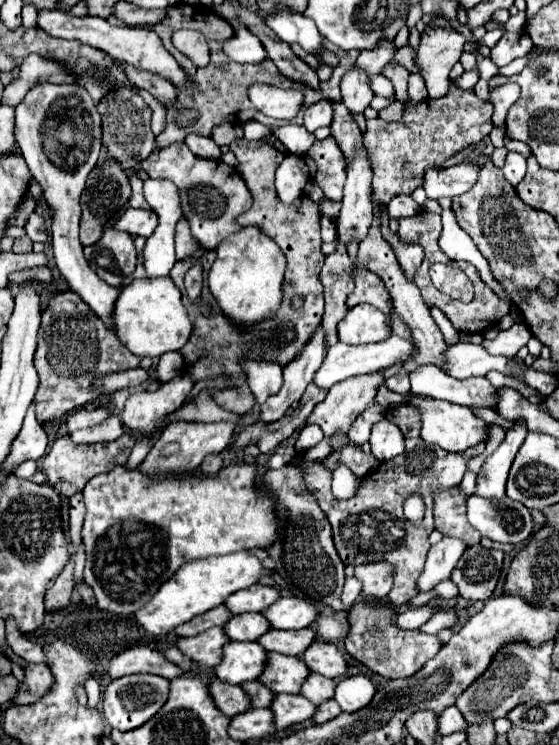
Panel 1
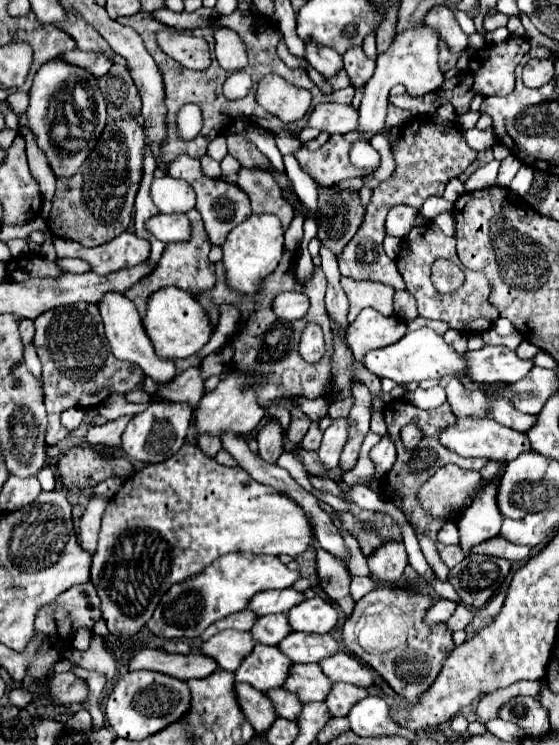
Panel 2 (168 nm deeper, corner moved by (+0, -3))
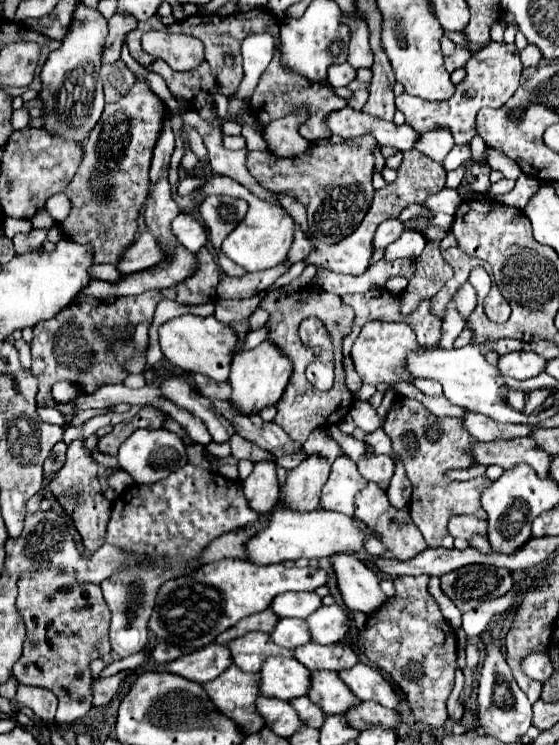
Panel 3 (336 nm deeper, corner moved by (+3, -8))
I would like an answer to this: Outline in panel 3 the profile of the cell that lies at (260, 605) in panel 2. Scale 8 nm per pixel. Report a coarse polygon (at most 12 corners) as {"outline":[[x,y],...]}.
{"outline":[[289,592],[273,600],[281,618],[307,618],[321,606],[317,592]]}

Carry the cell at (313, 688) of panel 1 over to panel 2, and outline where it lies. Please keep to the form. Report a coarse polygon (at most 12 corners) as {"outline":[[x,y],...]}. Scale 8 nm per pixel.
{"outline":[[334,683],[326,705],[334,717],[346,715],[366,695],[362,687]]}

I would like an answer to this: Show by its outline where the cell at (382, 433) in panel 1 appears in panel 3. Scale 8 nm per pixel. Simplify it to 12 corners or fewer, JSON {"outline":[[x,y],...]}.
{"outline":[[389,456],[359,460],[361,476],[389,488],[395,464]]}

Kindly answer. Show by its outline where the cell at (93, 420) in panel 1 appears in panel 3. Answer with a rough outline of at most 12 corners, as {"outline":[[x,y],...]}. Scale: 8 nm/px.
{"outline":[[37,408],[37,414],[47,424],[65,426],[63,416],[55,408]]}

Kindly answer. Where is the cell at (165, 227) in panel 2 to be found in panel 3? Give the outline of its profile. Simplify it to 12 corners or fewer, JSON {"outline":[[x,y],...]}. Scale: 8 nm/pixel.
{"outline":[[179,214],[173,232],[181,246],[197,252],[207,246],[205,224]]}

